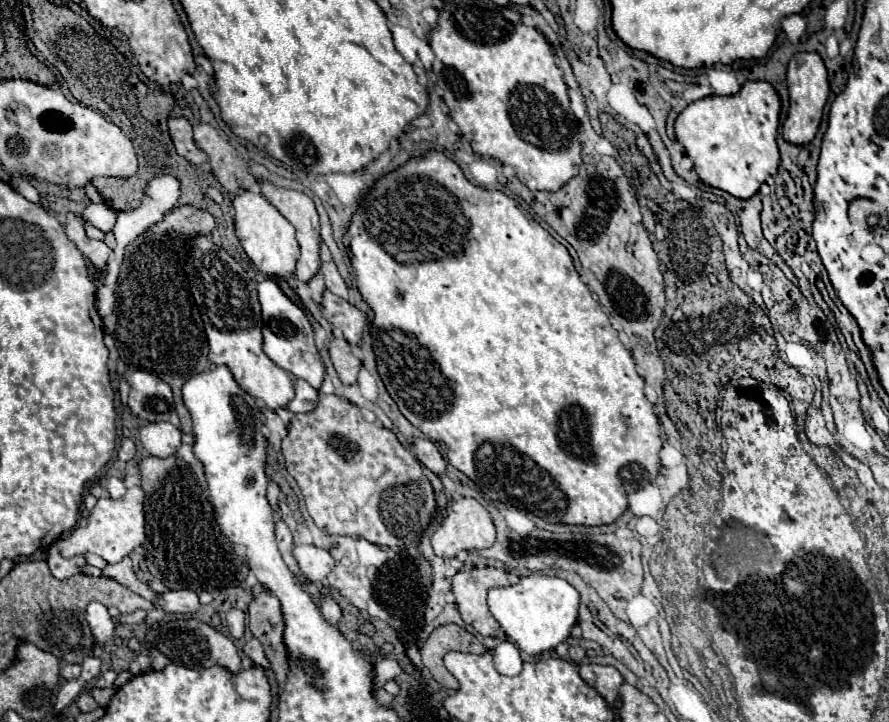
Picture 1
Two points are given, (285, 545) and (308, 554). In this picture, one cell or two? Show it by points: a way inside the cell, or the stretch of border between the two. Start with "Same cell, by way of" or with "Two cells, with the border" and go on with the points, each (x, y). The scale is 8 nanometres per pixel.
Two cells, with the border (296, 543), (296, 546), (293, 548), (293, 554), (296, 558), (296, 561), (298, 562), (299, 570), (301, 570), (303, 576), (305, 577), (305, 581)

